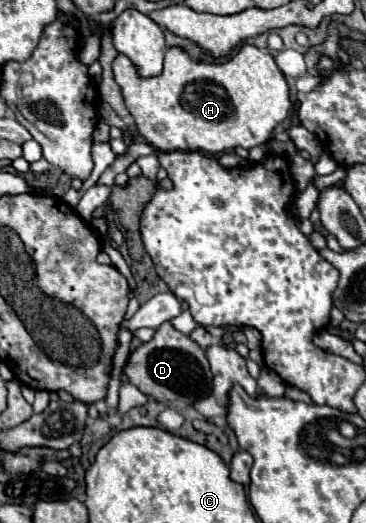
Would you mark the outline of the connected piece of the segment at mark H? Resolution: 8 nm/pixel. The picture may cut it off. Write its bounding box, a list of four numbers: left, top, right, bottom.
[114,45,292,153]

